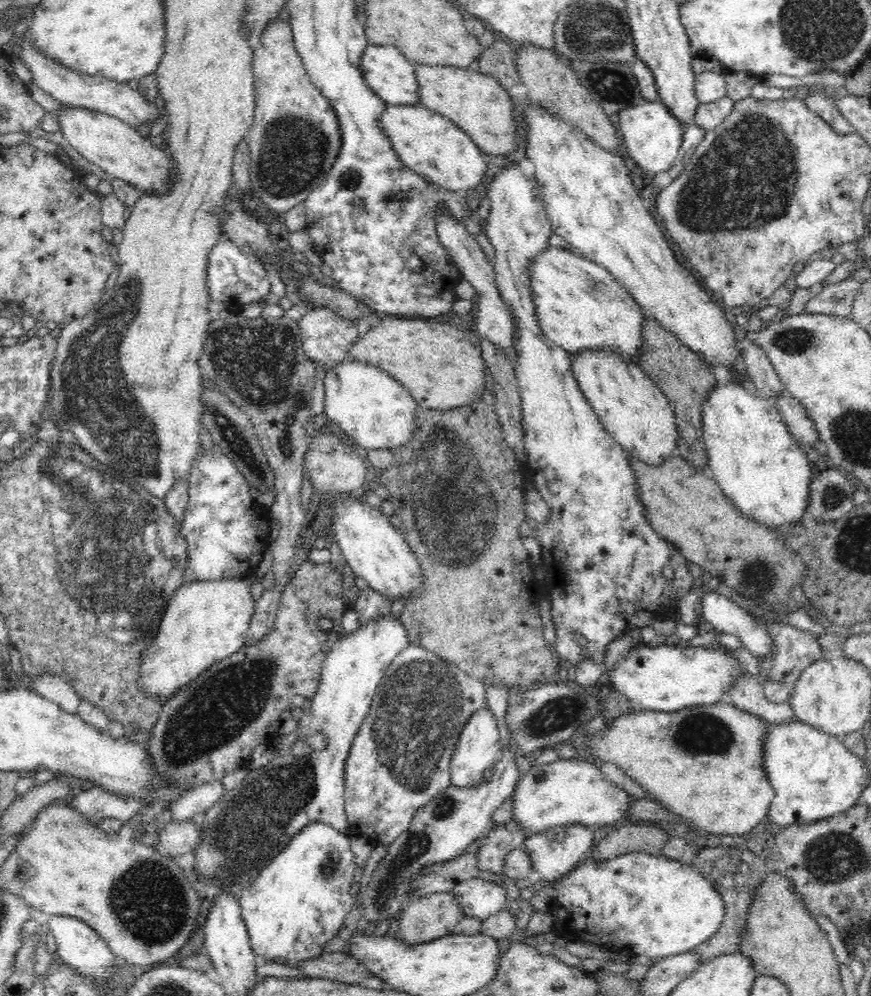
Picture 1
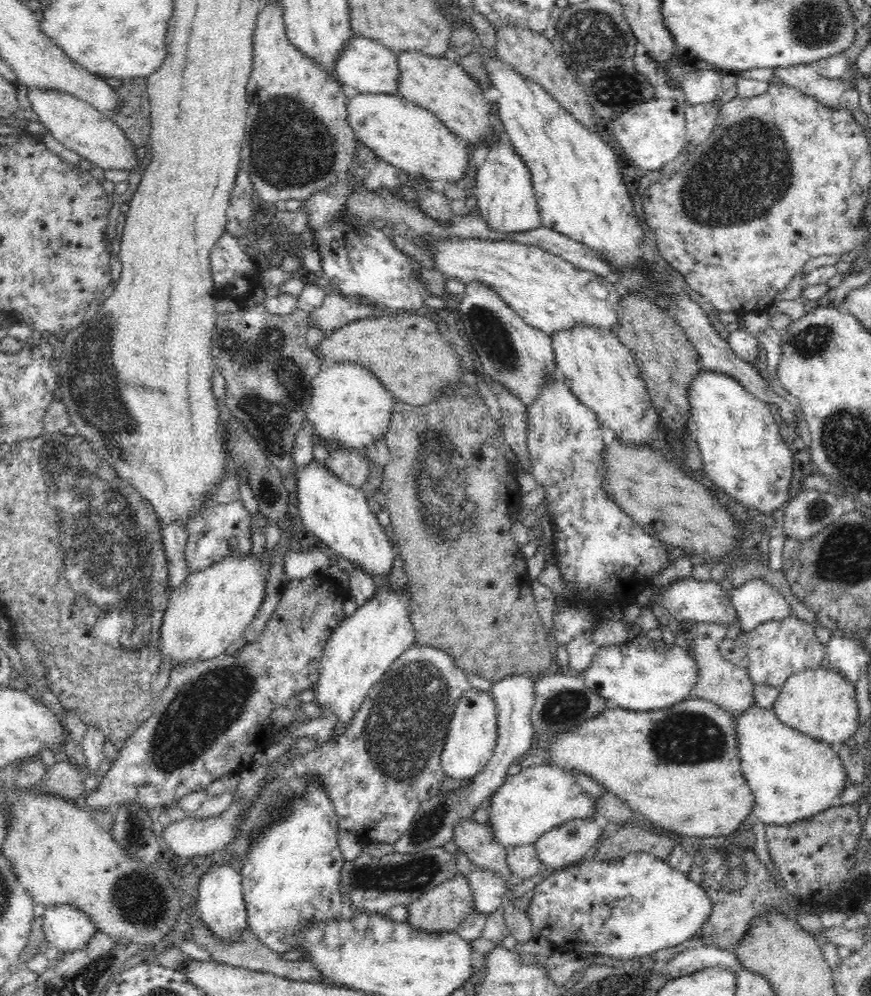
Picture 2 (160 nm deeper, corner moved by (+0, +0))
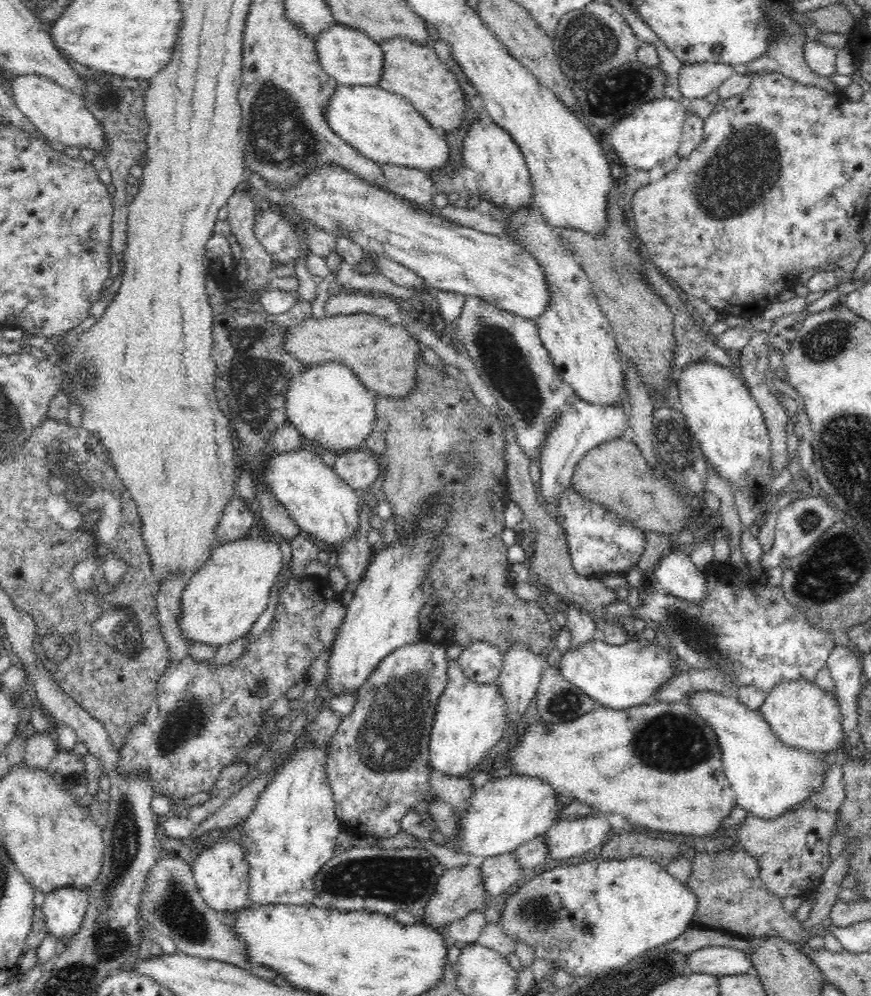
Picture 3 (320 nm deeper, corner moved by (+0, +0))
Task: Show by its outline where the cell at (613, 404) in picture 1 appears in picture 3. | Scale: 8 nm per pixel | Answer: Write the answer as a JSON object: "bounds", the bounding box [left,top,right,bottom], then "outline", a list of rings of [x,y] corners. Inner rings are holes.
{"bounds":[502,202,624,406],"outline":[[[533,202],[525,209],[510,213],[502,221],[507,224],[512,241],[527,250],[541,264],[545,274],[551,300],[548,310],[537,319],[537,326],[561,380],[570,385],[581,400],[590,404],[612,406],[620,403],[623,406],[624,356],[617,347],[610,322],[597,304],[586,271],[562,245],[560,230],[542,217]]]}

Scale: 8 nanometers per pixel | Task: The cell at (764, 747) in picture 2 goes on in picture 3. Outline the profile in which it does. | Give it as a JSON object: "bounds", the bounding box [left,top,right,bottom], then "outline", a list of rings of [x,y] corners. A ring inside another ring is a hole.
{"bounds":[684,691,828,820],"outline":[[[692,691],[684,700],[696,711],[696,714],[713,728],[718,746],[721,748],[722,768],[728,783],[734,789],[738,807],[758,818],[772,820],[786,812],[802,807],[802,804],[814,792],[822,790],[824,771],[828,766],[823,759],[824,754],[810,750],[798,750],[786,746],[770,728],[758,710],[750,710],[737,698],[726,697],[716,691]]]}

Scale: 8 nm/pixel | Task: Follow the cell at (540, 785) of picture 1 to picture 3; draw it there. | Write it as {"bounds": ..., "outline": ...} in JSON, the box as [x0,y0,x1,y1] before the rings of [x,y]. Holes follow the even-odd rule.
{"bounds":[445,774,563,859],"outline":[[[512,774],[492,782],[488,781],[482,788],[476,789],[474,792],[474,798],[470,800],[470,810],[466,810],[466,814],[460,818],[462,824],[460,824],[459,833],[453,838],[454,840],[451,840],[450,837],[446,838],[445,846],[453,848],[458,854],[484,857],[484,859],[505,853],[515,853],[522,844],[544,834],[550,829],[550,826],[554,826],[559,821],[558,814],[563,809],[557,801],[559,794],[550,788],[550,784],[544,784],[542,779],[534,777]]]}

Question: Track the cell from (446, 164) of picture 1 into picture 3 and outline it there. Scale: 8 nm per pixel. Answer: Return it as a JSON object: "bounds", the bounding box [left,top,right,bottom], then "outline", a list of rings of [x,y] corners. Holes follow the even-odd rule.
{"bounds":[323,85,450,171],"outline":[[[338,85],[323,113],[331,129],[346,144],[380,165],[433,171],[448,162],[450,150],[442,131],[432,126],[402,96],[379,85]]]}

